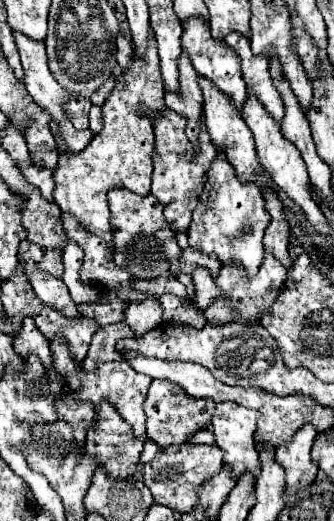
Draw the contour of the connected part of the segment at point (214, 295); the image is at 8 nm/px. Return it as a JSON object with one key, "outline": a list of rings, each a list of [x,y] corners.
{"outline":[[[197,268],[193,272],[193,284],[195,284],[195,296],[193,300],[197,300],[197,304],[201,308],[207,308],[209,304],[213,304],[215,300],[219,300],[223,296],[223,292],[213,284],[211,274],[205,268]]]}

